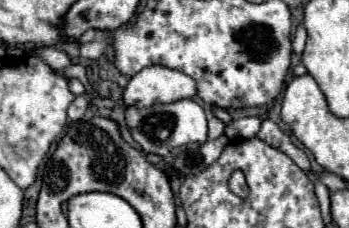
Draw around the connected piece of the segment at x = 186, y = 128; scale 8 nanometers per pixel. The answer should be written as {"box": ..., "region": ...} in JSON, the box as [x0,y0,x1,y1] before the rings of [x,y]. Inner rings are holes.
{"box":[126,99,208,167],"region":[[[182,99],[176,103],[168,105],[154,105],[148,109],[138,109],[138,107],[126,107],[126,121],[130,127],[130,133],[134,141],[142,147],[144,153],[154,153],[160,155],[170,167],[174,165],[176,159],[176,147],[184,147],[188,143],[206,143],[206,133],[208,133],[208,123],[206,123],[206,113],[196,103],[194,99]]]}

